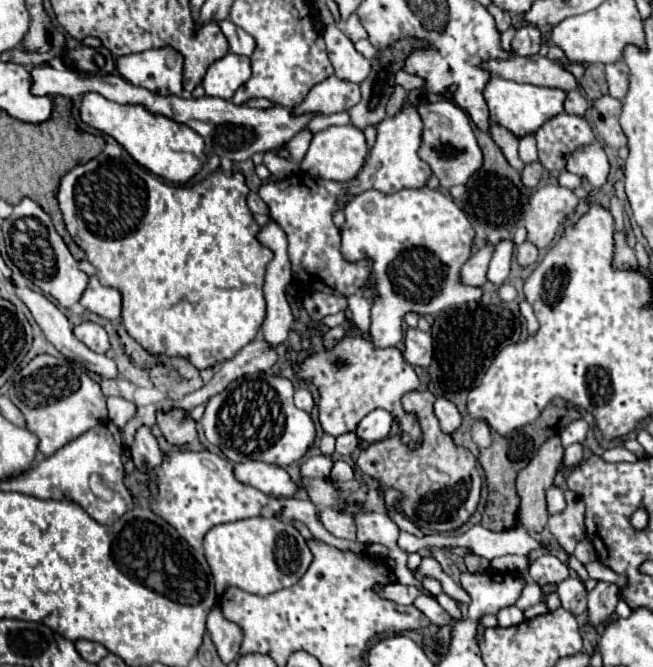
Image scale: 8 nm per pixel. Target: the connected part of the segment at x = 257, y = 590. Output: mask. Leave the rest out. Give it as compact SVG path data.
M251 517L215 525L205 535L203 547L211 575L215 579L217 595L221 595L227 587L239 587L247 593L265 597L295 585L313 561L313 555L301 533L277 517Z

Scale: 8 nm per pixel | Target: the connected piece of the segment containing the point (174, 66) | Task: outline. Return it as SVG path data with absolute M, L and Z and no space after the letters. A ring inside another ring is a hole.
M173 47L149 49L117 59L121 77L159 95L181 95L183 55Z

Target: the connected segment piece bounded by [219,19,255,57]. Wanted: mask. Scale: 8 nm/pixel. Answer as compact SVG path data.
M229 19L221 21L219 27L221 27L223 35L225 35L227 41L229 41L231 53L235 53L235 55L245 55L245 57L249 57L249 55L253 53L253 49L255 49L255 39L253 39L249 33L245 33L245 31L239 29L237 25L233 25Z

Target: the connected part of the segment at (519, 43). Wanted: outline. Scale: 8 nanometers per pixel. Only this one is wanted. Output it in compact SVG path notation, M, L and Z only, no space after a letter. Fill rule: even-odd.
M525 25L517 29L511 47L520 56L538 54L539 47L541 47L541 32L536 26Z

